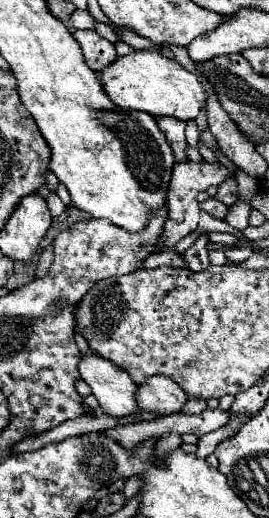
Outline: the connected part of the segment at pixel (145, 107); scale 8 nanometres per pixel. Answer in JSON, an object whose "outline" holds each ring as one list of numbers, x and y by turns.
{"outline":[[132,51,112,61,102,73,104,93,124,109,136,109,150,115,168,115,176,119,196,119,198,111,206,105,206,93,196,75,186,71,174,59,168,59,156,51]]}

